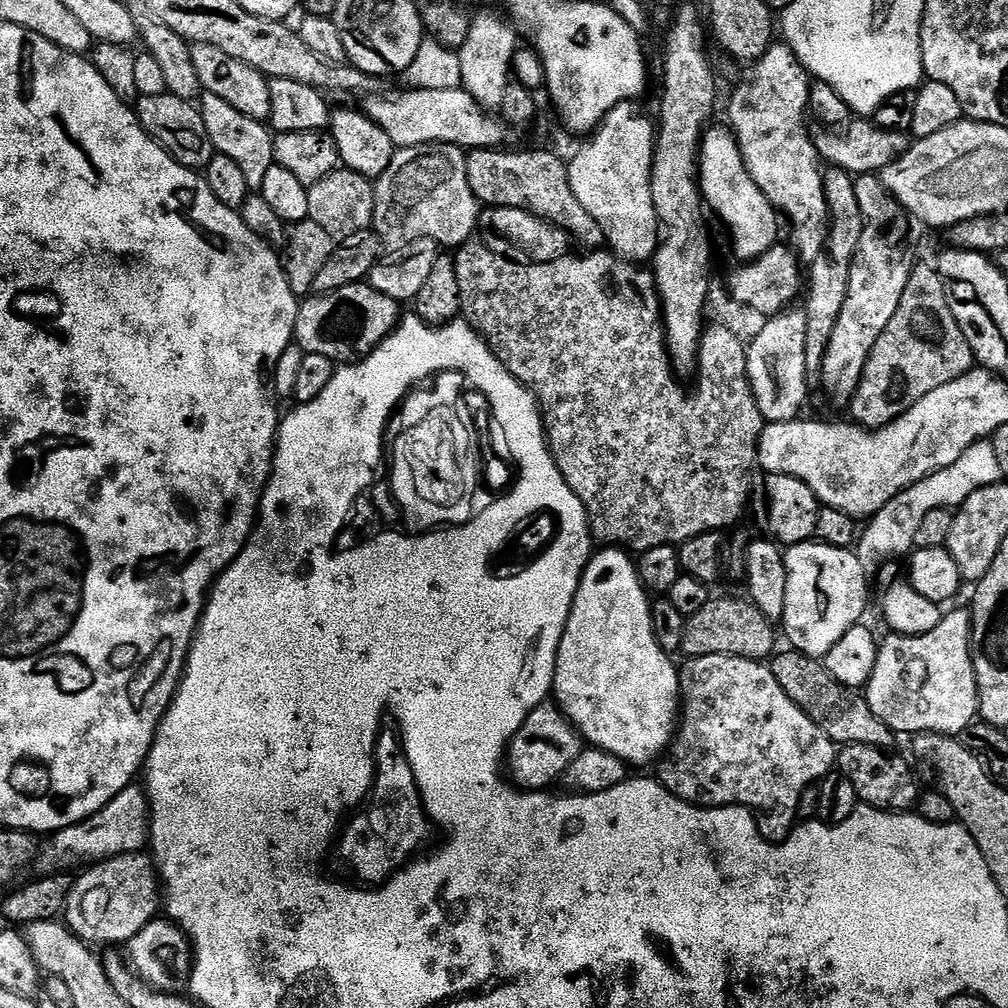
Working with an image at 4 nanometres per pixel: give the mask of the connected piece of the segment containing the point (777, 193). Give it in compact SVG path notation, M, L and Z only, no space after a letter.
M783 42L773 43L764 57L755 61L751 68L752 73L733 90L732 97L728 100L727 127L740 143L740 153L748 173L767 194L770 203L775 204L783 215L785 212L794 223L808 224L810 231L823 233L830 220L824 189L825 169L822 167L816 141L810 132L808 136L807 128L808 120L810 121L808 99L813 81L808 71L798 62L792 47Z

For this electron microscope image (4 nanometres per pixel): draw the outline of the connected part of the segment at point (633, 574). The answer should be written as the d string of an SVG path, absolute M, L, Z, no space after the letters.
M604 546L593 555L584 567L584 577L580 579L580 585L576 591L576 597L572 603L572 613L566 622L566 630L562 634L562 642L558 646L558 658L556 659L556 673L552 690L555 703L560 705L560 709L567 716L568 721L580 731L581 736L593 748L601 748L618 758L622 758L624 763L629 766L635 764L648 764L659 761L667 753L673 739L674 733L678 728L678 713L682 708L680 698L680 673L677 665L672 665L673 657L658 646L654 638L652 629L652 605L650 603L649 593L640 580L638 564L627 551L621 550L615 546Z

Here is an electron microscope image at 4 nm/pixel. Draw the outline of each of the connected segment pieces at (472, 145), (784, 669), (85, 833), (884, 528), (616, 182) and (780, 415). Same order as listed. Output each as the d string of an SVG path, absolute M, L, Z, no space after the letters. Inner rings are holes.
M463 87L446 90L412 88L401 96L366 96L362 100L362 111L386 134L397 149L417 148L427 144L453 144L465 150L488 148L499 149L504 140L503 119L497 118L489 109L484 108L465 92ZM494 116L494 117L492 117Z
M795 650L777 651L771 657L770 667L778 686L810 717L832 740L833 744L861 744L875 748L891 749L894 733L870 710L867 699L859 691L842 686L824 668L819 659Z
M130 786L122 790L102 810L98 810L88 820L74 826L66 826L61 832L51 833L38 852L40 872L54 874L59 870L72 870L79 860L99 862L112 860L116 856L140 854L145 851L150 840L150 813L148 797L140 786Z
M978 440L960 453L960 457L950 466L940 468L917 484L902 490L896 497L892 497L862 528L862 535L855 545L854 551L864 563L865 569L873 570L879 564L892 560L895 556L901 558L909 555L915 542L916 530L922 524L926 514L940 509L955 510L974 494L975 490L1001 481L1002 467L994 446L987 440Z
M621 102L612 108L608 112L608 115L600 121L599 128L595 132L591 133L590 138L580 149L576 152L576 157L567 161L569 170L569 184L571 190L574 192L574 196L578 198L579 202L585 206L586 210L590 212L597 219L598 224L602 228L602 234L604 235L607 247L611 249L617 256L621 256L624 260L631 260L633 262L648 262L656 255L656 250L660 246L662 239L662 217L656 206L656 199L652 193L652 158L654 155L654 145L657 138L657 133L654 131L654 120L647 116L642 109L639 108L639 103L636 102Z
M789 310L780 312L776 316L767 317L763 321L760 333L753 338L752 344L747 345L748 354L748 384L756 399L758 410L763 414L767 423L784 423L797 419L808 400L808 379L810 373L806 366L806 314L803 310Z

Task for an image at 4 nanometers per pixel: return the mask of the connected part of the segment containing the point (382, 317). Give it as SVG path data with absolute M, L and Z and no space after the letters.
M367 282L342 286L342 290L327 294L312 294L305 300L308 301L300 304L300 313L296 319L295 343L299 344L305 353L322 354L333 362L356 362L368 356L387 336L391 336L402 319L398 301L386 298L386 294L378 294L378 290L374 290Z

